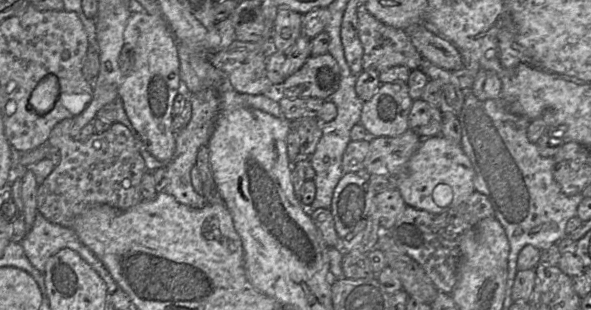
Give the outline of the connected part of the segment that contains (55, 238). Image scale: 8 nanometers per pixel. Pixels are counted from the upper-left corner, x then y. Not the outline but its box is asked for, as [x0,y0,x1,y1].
[20,210,119,294]

